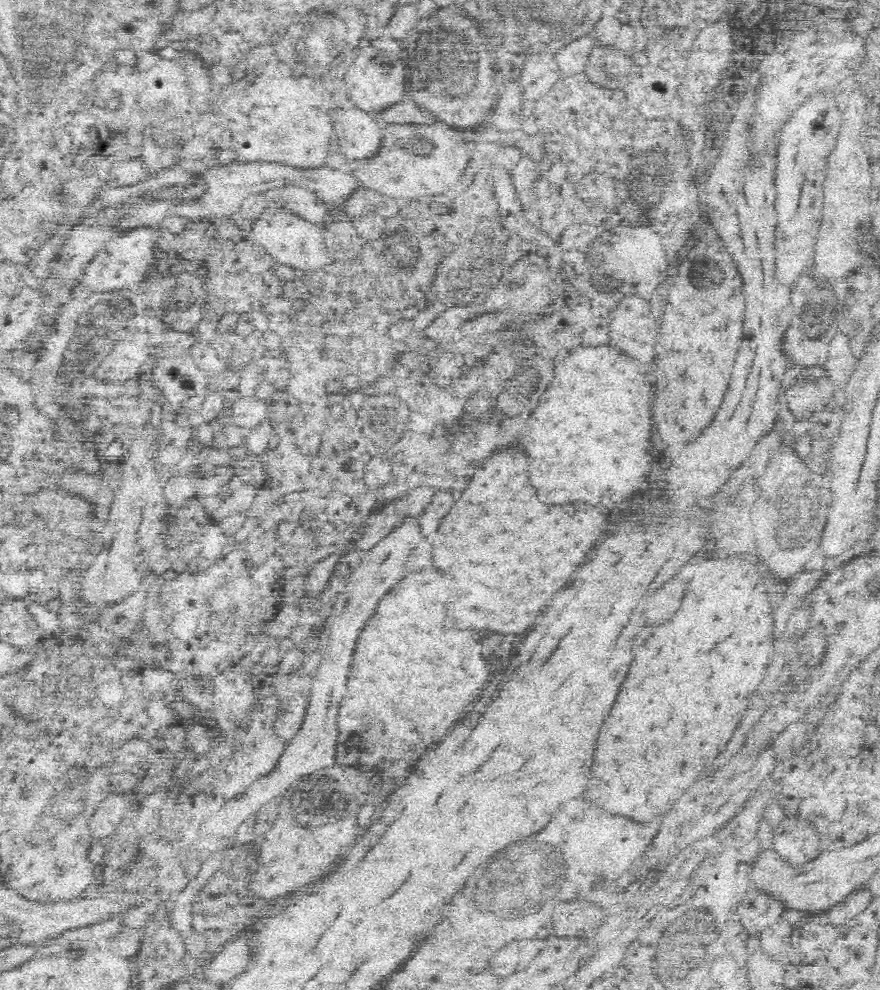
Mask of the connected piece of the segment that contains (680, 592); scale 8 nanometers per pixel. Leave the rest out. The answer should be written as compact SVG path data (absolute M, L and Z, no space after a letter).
M672 578L670 582L666 582L660 592L656 592L656 596L650 598L650 608L648 608L648 626L658 626L662 624L668 616L672 616L672 612L676 610L676 606L680 606L680 598L684 598L684 590L688 586L688 578Z

